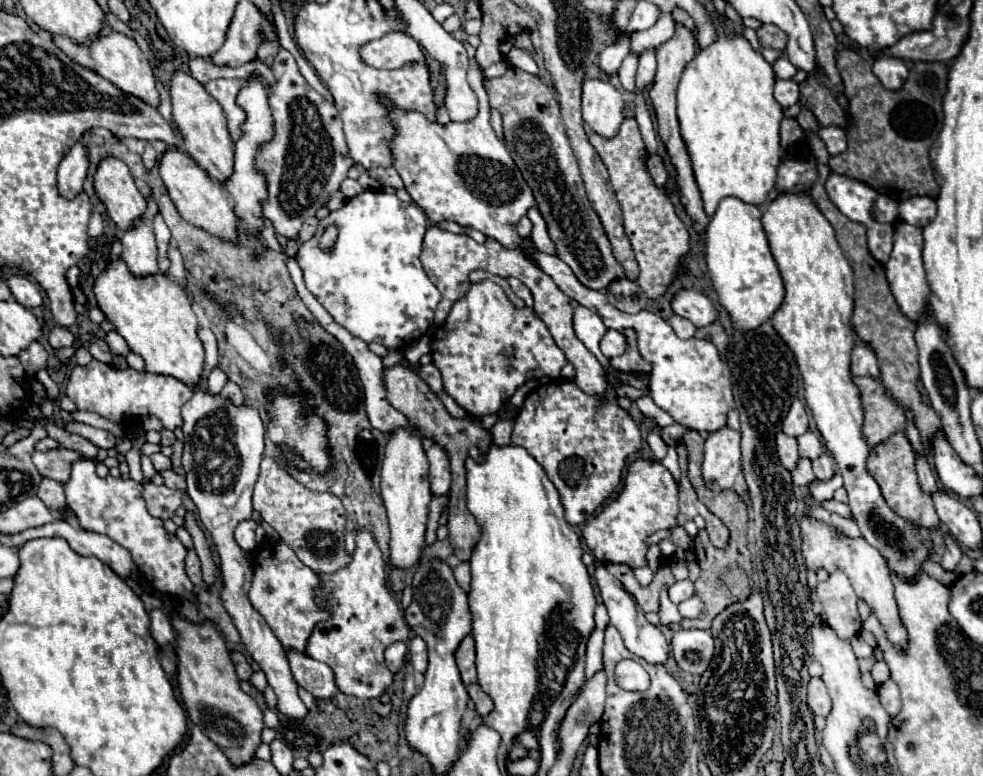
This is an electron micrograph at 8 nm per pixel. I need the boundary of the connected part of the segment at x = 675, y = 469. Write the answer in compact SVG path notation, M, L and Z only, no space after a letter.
M671 445L669 447L669 451L667 451L667 457L661 461L669 471L671 471L671 475L675 477L675 481L679 483L679 477L681 477L681 469L679 469L679 463L677 463L677 449Z

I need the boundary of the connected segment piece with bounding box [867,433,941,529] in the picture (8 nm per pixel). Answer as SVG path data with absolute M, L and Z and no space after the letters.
M903 433L893 435L891 439L887 439L887 443L881 443L879 447L875 447L871 453L871 459L867 461L867 469L871 471L871 477L875 477L875 481L879 483L883 497L887 499L889 507L897 515L901 515L903 519L911 519L911 523L919 523L919 527L923 527L923 529L937 529L941 525L939 517L935 513L931 495L921 491L921 487L917 483L915 453Z

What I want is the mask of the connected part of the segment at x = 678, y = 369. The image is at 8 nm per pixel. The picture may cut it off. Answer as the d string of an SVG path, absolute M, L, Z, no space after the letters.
M528 249L527 256L535 259L539 267L543 267L543 271L553 277L553 281L559 285L559 289L567 297L595 311L608 329L623 331L626 328L632 328L637 331L641 355L653 365L649 395L677 423L689 429L695 429L695 431L709 431L709 433L717 431L719 427L727 423L727 413L730 408L727 403L727 389L722 377L724 359L711 341L697 339L697 337L683 341L675 335L675 331L665 319L661 319L659 315L651 311L639 311L635 315L619 311L617 307L609 303L605 291L595 291L595 289L581 285L579 279L573 275L571 267L567 267L567 263L563 263L557 256L547 255L538 249L532 249L532 251Z

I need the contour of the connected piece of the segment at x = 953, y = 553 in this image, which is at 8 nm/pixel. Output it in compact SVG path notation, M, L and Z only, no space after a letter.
M949 533L943 535L943 539L945 539L945 555L941 559L941 565L943 565L943 569L953 571L955 565L959 563L959 559L961 559L961 547Z

